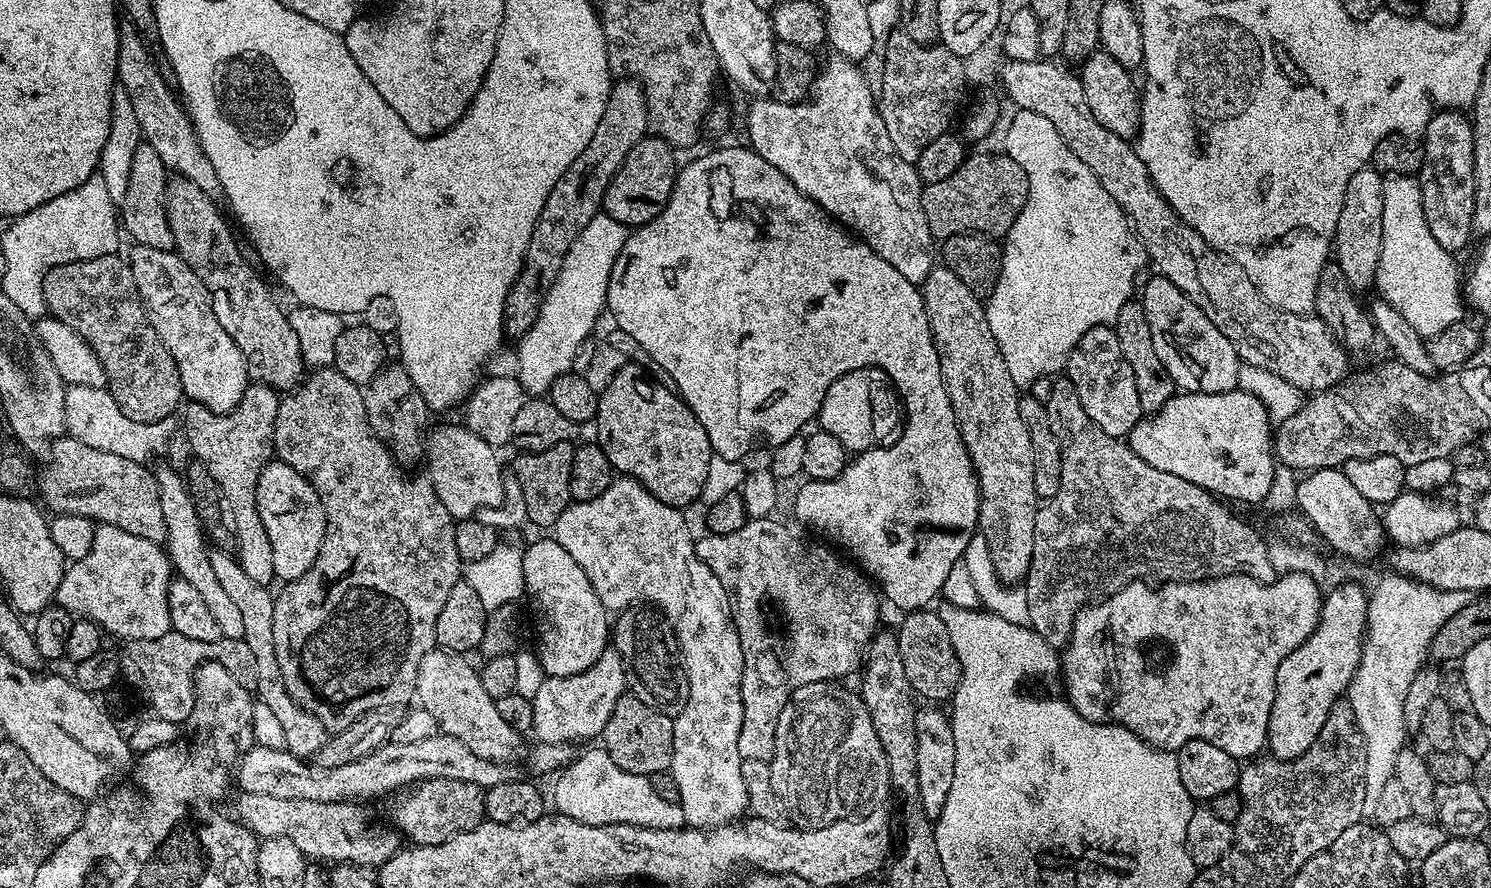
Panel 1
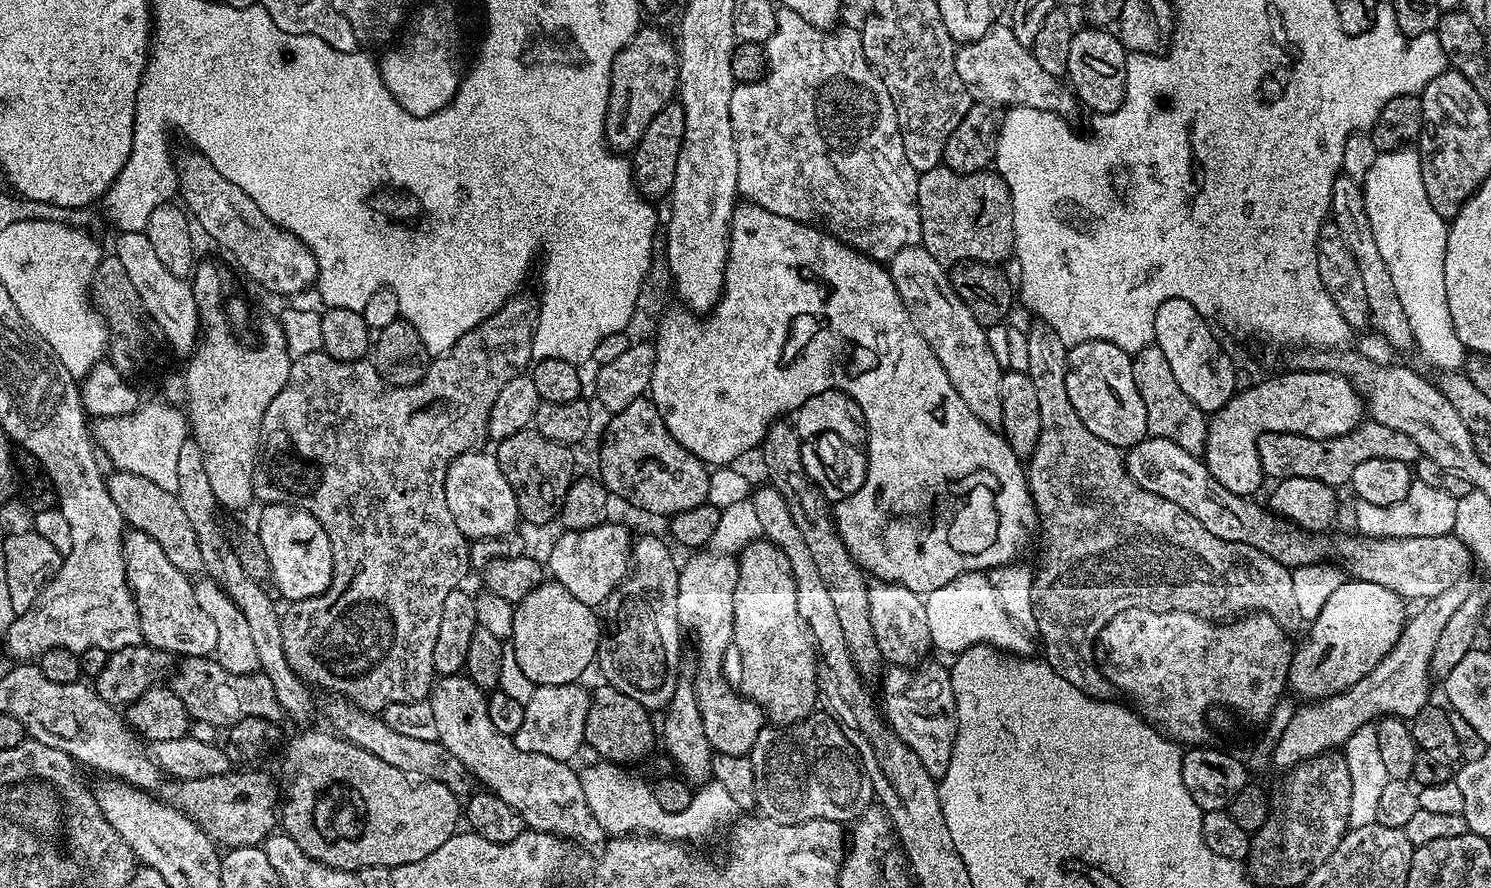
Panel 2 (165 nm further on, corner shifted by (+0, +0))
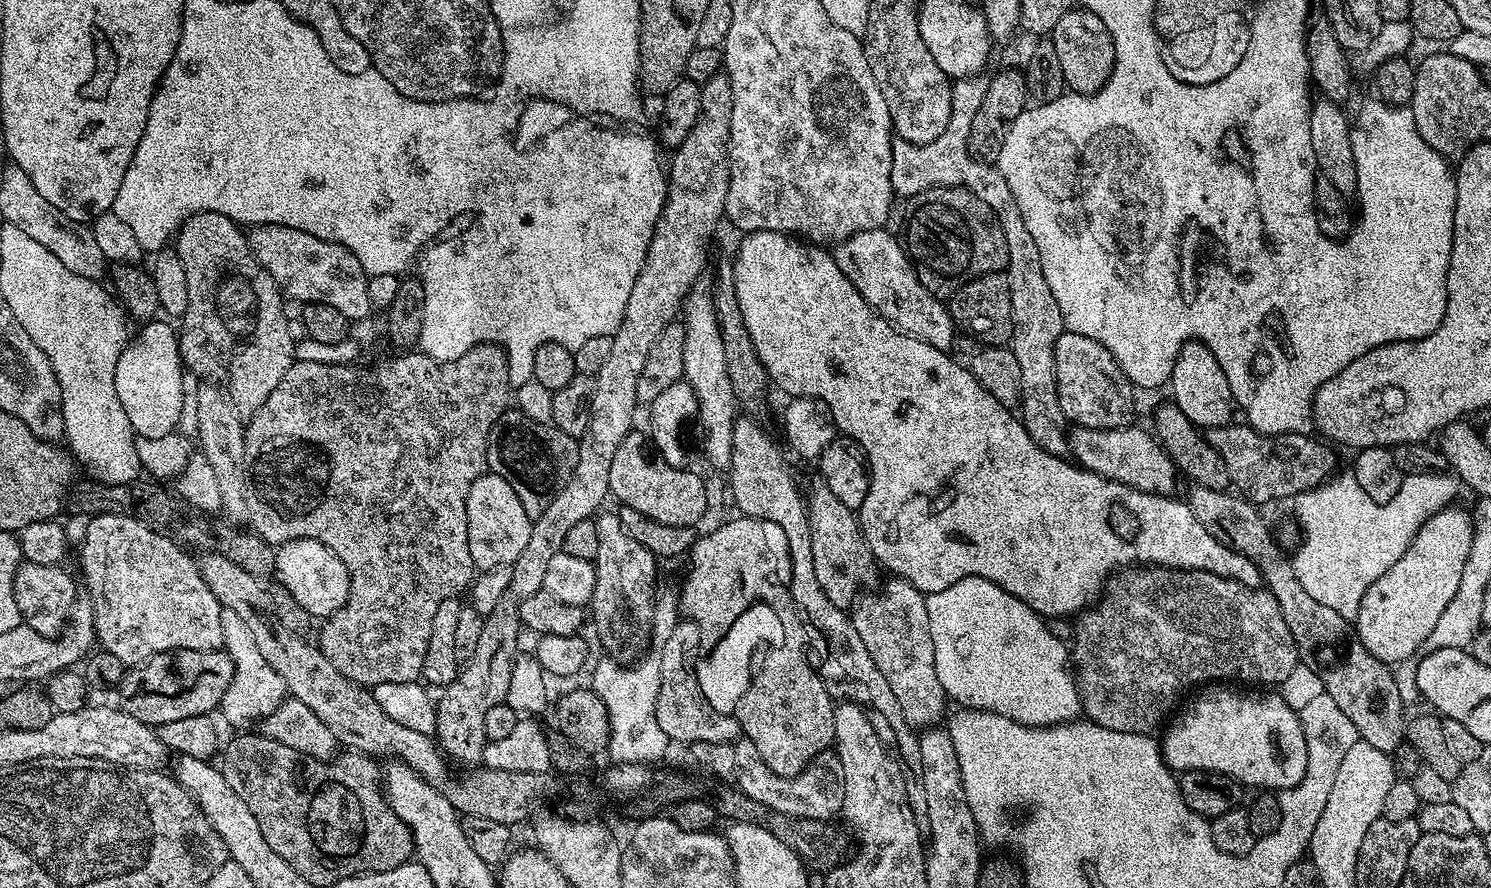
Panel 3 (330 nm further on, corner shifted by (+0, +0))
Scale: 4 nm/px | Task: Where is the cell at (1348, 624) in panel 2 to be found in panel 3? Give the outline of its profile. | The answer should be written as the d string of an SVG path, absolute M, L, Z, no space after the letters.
M1449 506L1429 516L1410 542L1406 554L1374 582L1362 598L1354 631L1362 646L1383 664L1399 666L1411 661L1427 645L1430 630L1434 630L1442 610L1450 606L1450 598L1454 598L1458 590L1466 558L1470 556L1472 512L1456 507Z

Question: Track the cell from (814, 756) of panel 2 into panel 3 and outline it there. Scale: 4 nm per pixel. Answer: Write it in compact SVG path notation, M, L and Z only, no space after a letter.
M746 738L735 741L738 766L734 777L735 783L750 798L770 806L770 810L782 810L798 818L818 818L832 820L841 815L844 807L844 767L835 751L819 752L808 765L796 776L779 776L762 762L754 742Z

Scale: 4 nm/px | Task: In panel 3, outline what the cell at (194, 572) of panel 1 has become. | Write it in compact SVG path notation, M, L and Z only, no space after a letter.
M229 608L222 611L222 634L223 651L234 662L234 678L222 698L218 712L219 715L224 715L226 723L233 724L236 730L240 730L243 729L240 728L243 724L252 724L255 720L260 722L269 717L285 701L286 691L282 678L278 678L278 670L274 670L274 666L270 666L270 662L262 658L246 622L242 622L242 618L238 618L238 614L234 614L234 610Z

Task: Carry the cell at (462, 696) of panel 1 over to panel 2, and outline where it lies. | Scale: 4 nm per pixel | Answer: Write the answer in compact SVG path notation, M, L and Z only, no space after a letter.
M457 674L455 676L442 676L439 677L437 684L433 687L430 697L429 704L431 709L434 710L434 718L437 721L437 729L439 742L450 751L451 754L454 754L455 758L458 758L462 764L464 764L467 769L471 772L471 775L478 781L482 780L481 784L487 791L493 792L502 802L506 802L508 806L514 807L518 810L519 814L522 815L525 825L533 832L549 832L555 836L563 836L565 840L569 842L575 842L577 845L585 846L584 844L597 844L597 846L603 845L606 840L606 833L604 830L604 825L599 824L590 814L590 806L588 805L588 799L586 794L582 794L582 782L580 781L579 771L571 763L555 760L554 758L546 758L546 754L530 754L529 752L524 752L518 750L518 746L513 737L508 735L502 735L500 731L495 729L494 722L490 719L488 699L485 691L477 687L472 680L468 679L467 675Z

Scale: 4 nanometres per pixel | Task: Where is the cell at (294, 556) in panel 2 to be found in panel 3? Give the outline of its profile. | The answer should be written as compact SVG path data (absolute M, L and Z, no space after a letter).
M302 538L279 545L276 548L275 575L279 583L294 594L294 602L298 602L298 606L302 606L302 610L309 612L313 618L333 616L348 601L350 578L342 558L317 540Z

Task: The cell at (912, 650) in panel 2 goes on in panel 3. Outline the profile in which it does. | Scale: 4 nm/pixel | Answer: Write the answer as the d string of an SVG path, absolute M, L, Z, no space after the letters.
M819 474L813 475L813 480L808 484L808 492L806 488L806 503L810 542L814 546L814 574L818 577L818 584L822 586L822 590L826 590L826 598L830 598L834 606L851 609L861 595L860 587L870 583L876 576L876 557L864 540L857 513L847 508L833 494Z

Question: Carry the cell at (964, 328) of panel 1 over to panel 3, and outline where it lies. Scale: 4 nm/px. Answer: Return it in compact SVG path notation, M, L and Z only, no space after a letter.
M887 227L875 228L839 241L834 248L838 270L850 278L868 305L895 328L948 352L958 337L958 329L948 312L947 303L922 286L903 243L897 237L895 240L888 231Z

